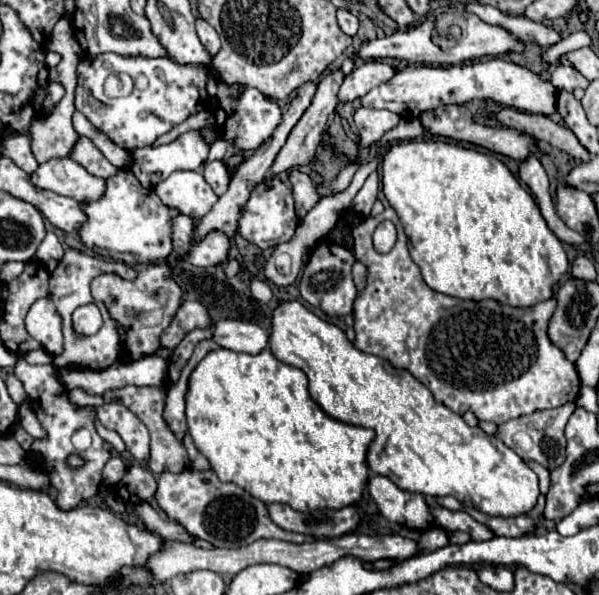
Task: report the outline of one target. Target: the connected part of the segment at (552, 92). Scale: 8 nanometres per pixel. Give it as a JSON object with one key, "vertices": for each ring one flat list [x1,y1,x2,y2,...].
{"vertices":[[488,59,478,63,432,67,432,65,406,65,402,71,396,69,394,77,360,101,364,107,388,109,404,119,416,119,424,111,438,109,440,105,464,105,472,99,492,99,502,107,512,107,526,113,552,115,556,113,556,89,550,81,536,77,530,69,504,59]]}

